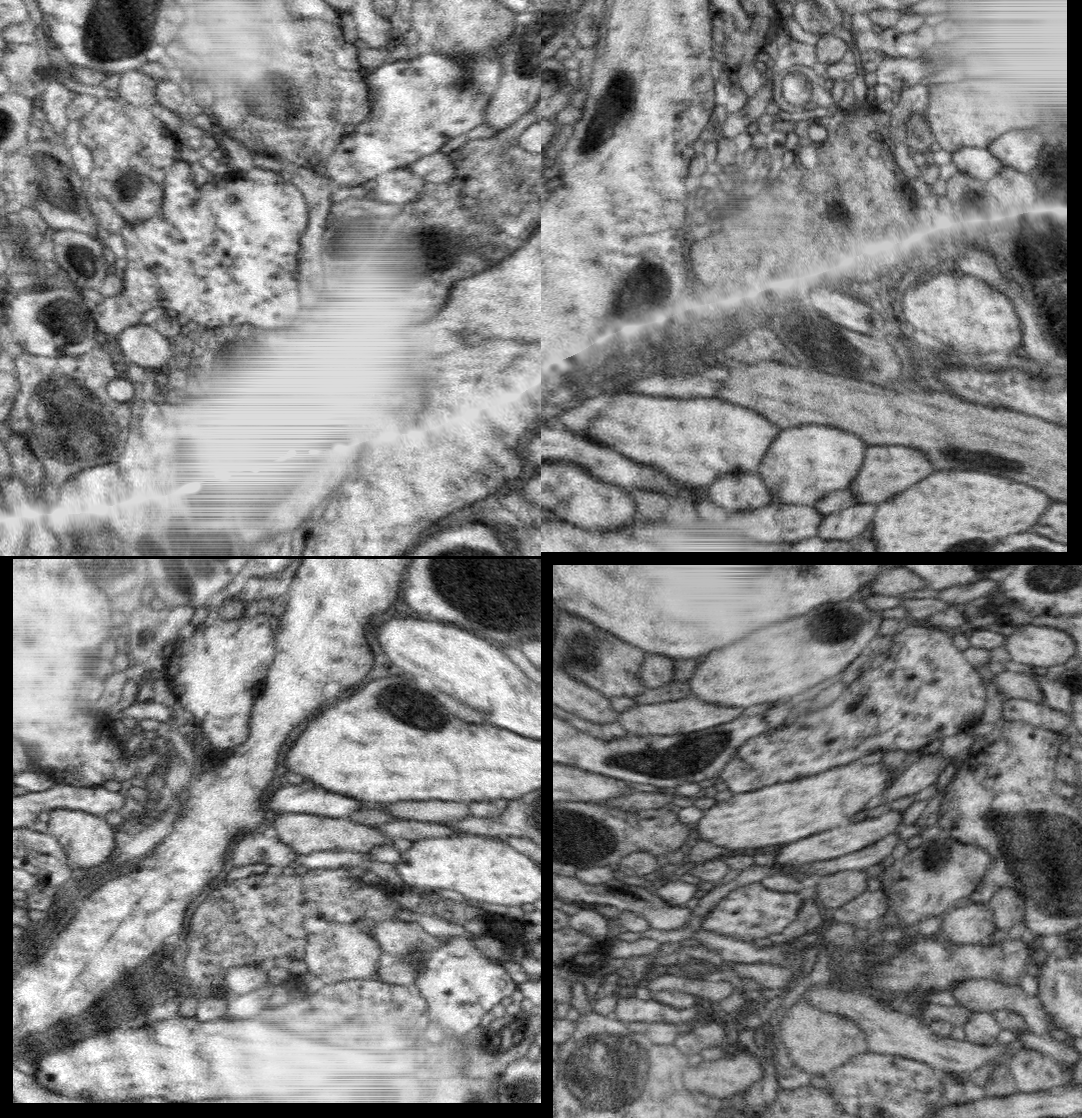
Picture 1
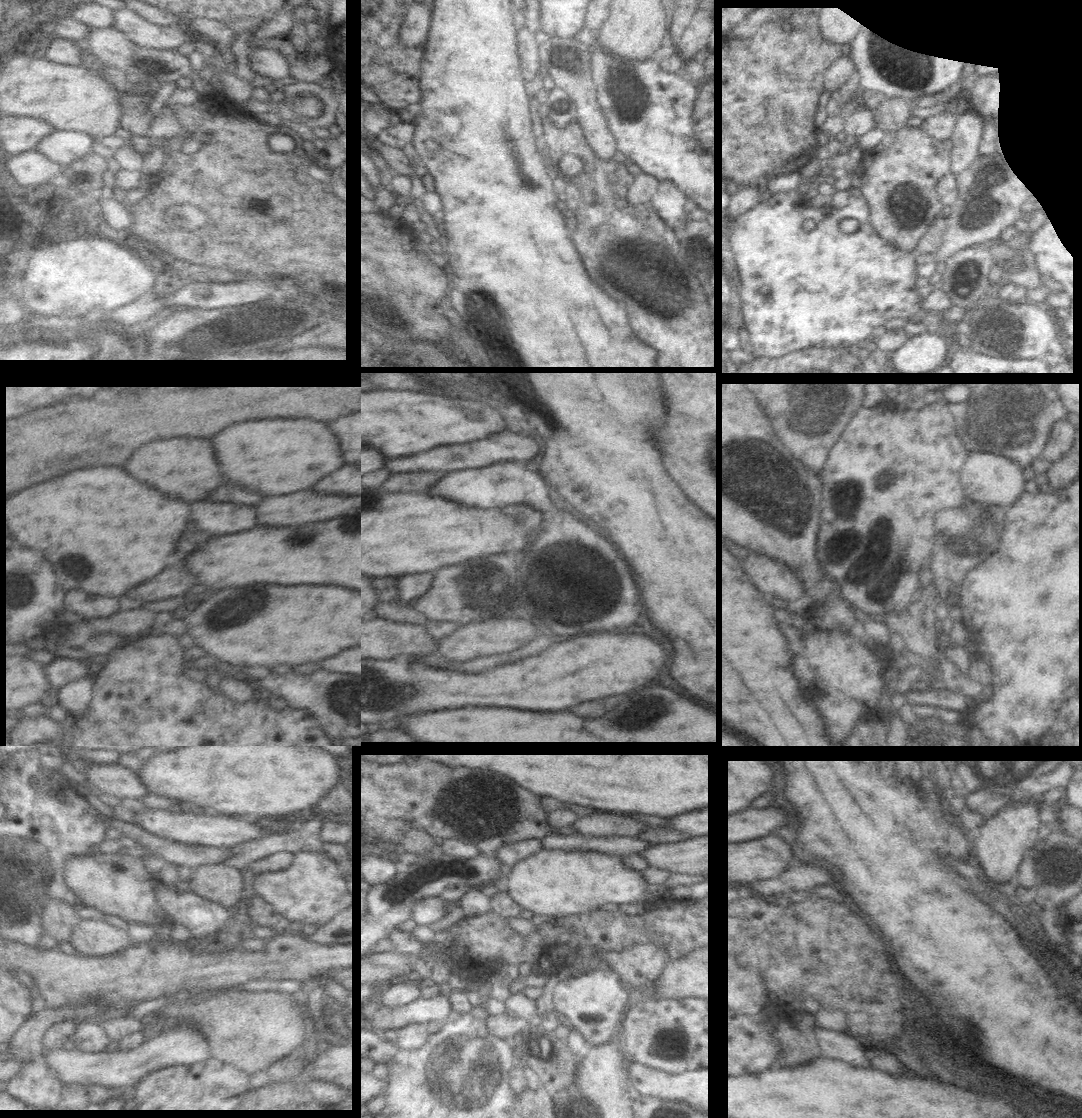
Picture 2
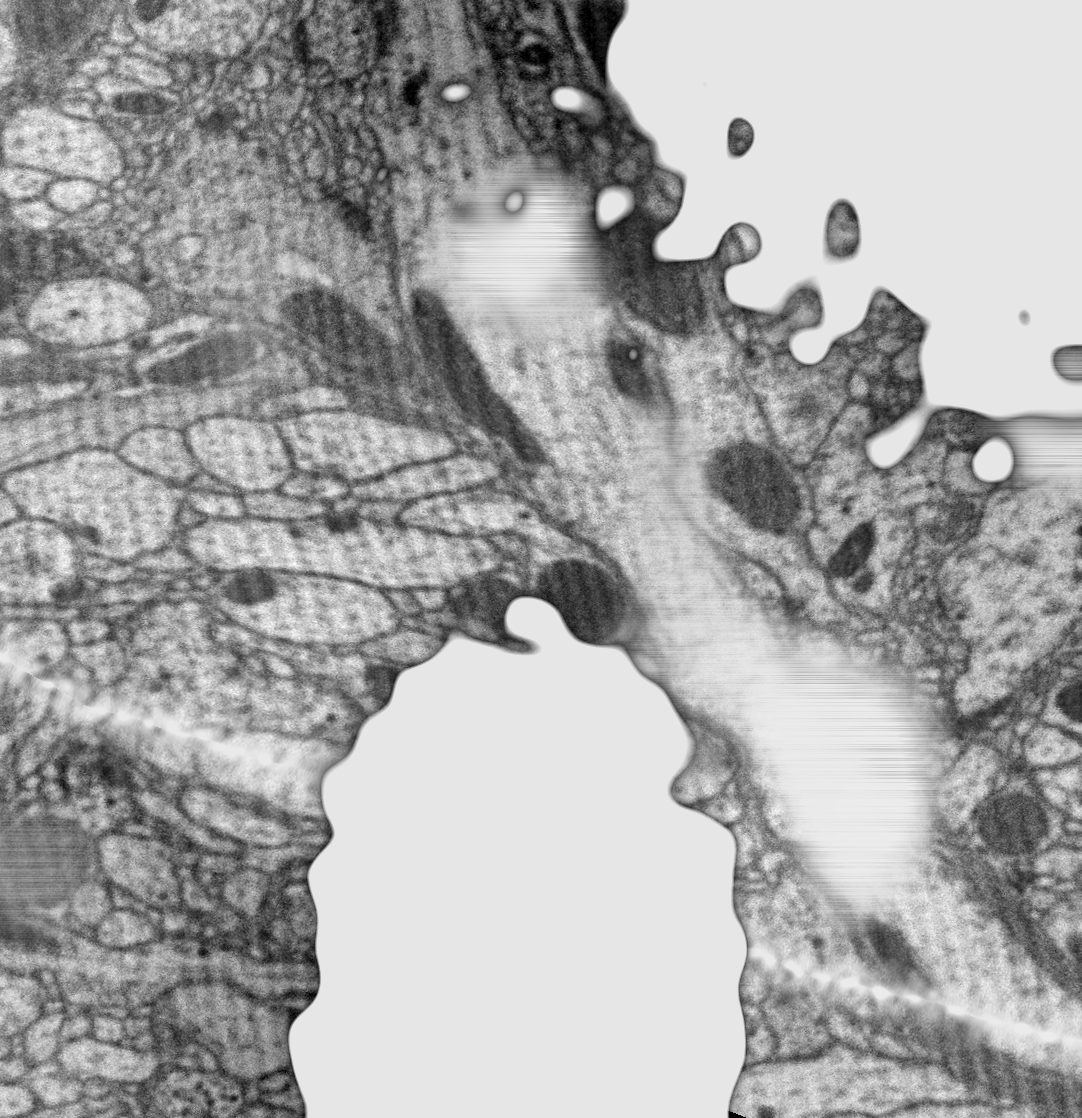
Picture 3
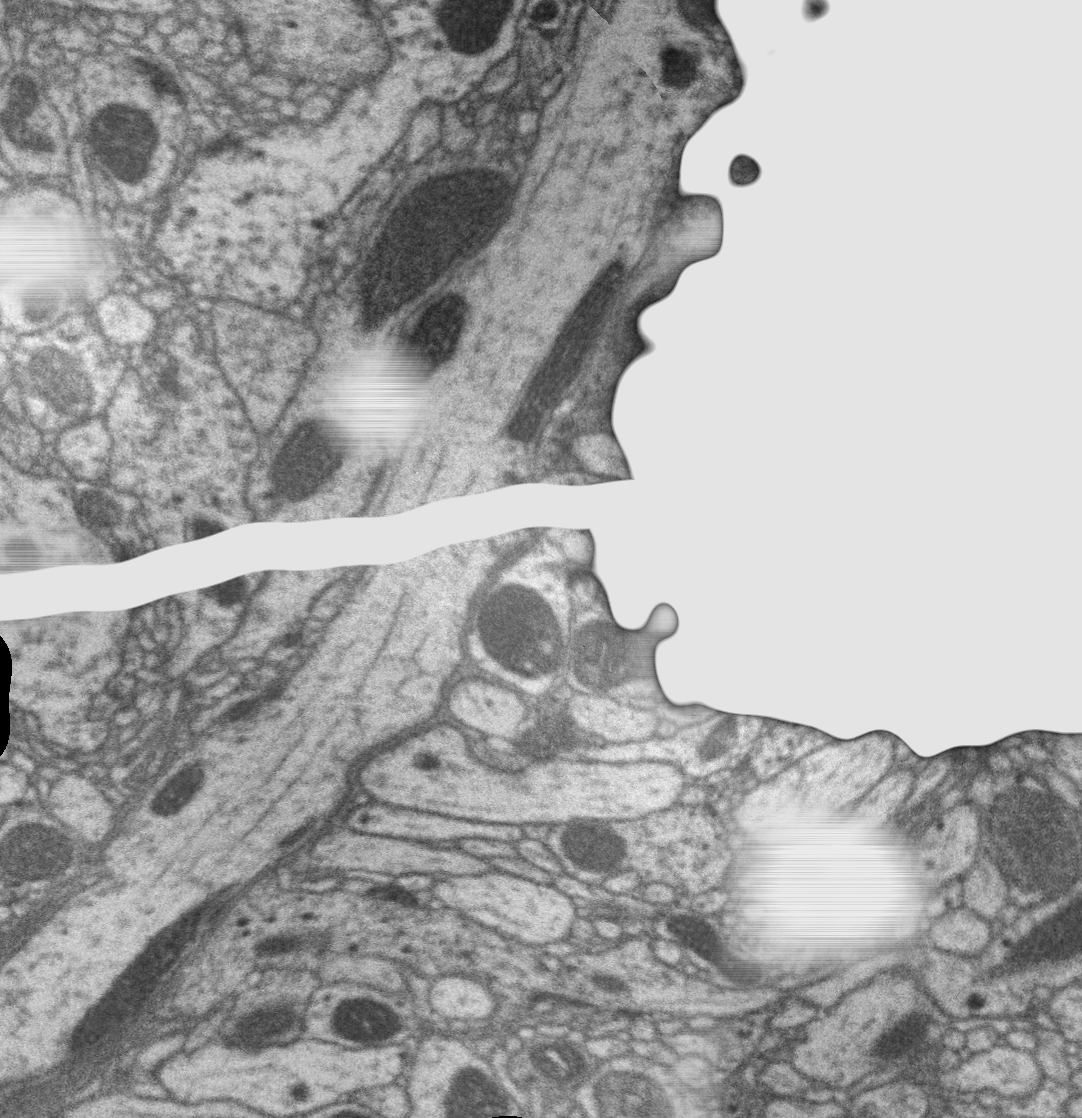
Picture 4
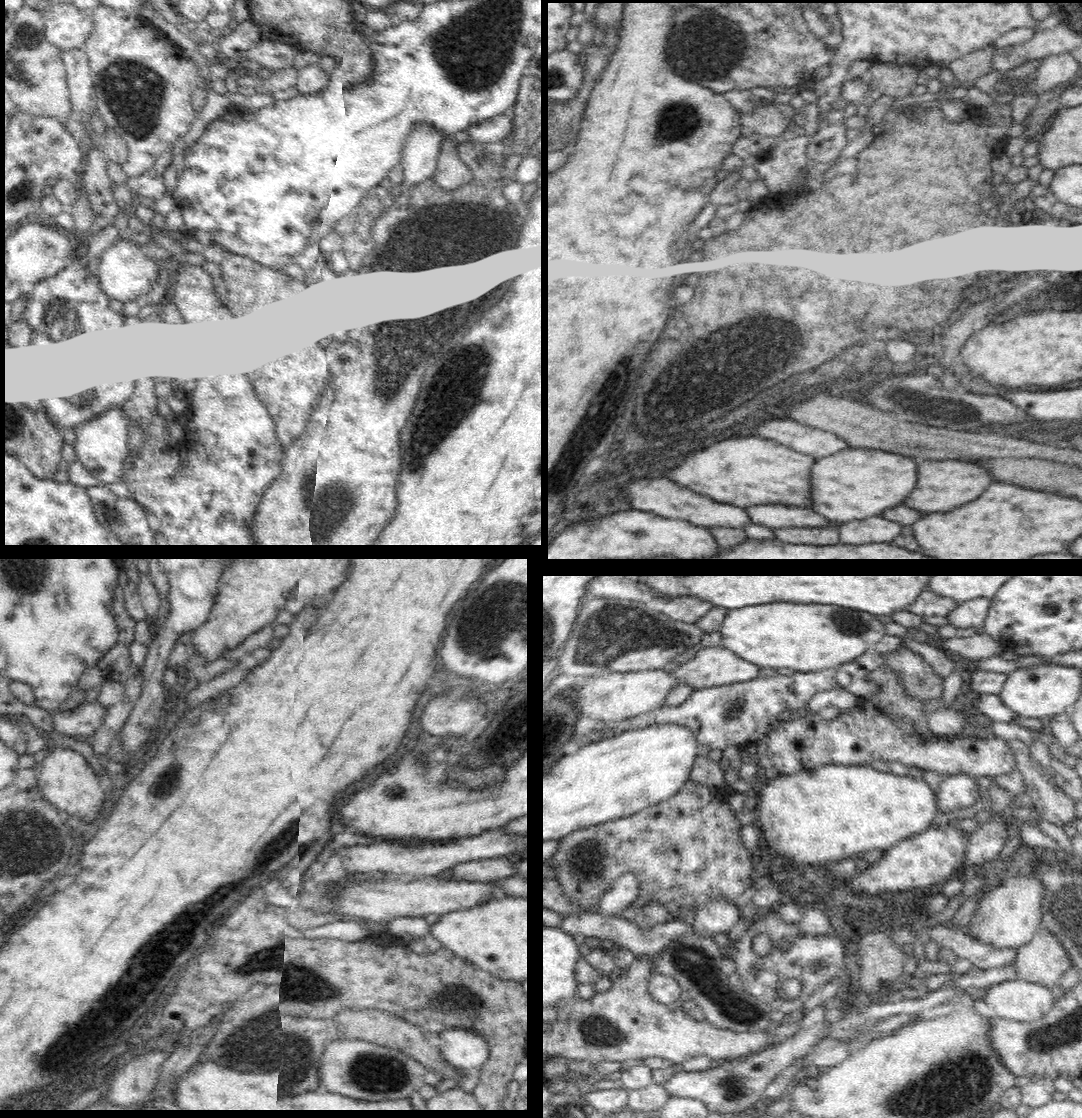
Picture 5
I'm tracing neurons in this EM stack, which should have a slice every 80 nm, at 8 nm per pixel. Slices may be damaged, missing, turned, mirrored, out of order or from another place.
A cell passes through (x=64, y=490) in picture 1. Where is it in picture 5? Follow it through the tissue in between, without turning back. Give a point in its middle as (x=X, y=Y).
(x=100, y=449)

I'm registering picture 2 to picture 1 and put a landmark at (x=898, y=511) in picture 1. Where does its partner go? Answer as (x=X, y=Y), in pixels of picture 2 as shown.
(x=168, y=513)

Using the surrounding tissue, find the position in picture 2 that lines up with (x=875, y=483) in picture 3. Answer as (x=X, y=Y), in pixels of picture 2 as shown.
(x=891, y=483)

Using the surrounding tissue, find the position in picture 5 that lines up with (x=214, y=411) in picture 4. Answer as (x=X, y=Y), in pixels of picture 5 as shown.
(x=233, y=424)

